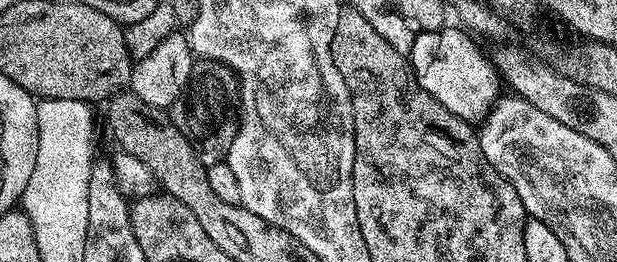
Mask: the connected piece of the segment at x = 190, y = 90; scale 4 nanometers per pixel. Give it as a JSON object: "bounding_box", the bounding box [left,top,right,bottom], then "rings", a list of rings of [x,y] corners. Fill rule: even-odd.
{"bounding_box":[172,58,240,167],"rings":[[[211,58],[195,61],[192,72],[190,73],[190,82],[186,85],[184,91],[186,111],[175,109],[172,114],[172,120],[182,129],[182,135],[192,144],[192,148],[198,153],[198,158],[205,167],[223,161],[230,152],[230,145],[236,133],[236,114],[235,111],[233,114],[232,111],[226,110],[226,98],[237,99],[239,94],[240,83],[238,75],[230,67]]]}

